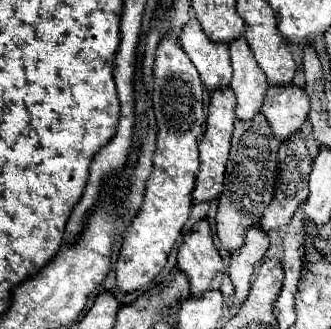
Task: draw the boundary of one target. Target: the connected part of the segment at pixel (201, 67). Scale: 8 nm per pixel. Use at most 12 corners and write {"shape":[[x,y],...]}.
{"shape":[[197,20],[183,28],[181,48],[205,90],[229,86],[229,46],[211,42]]}

